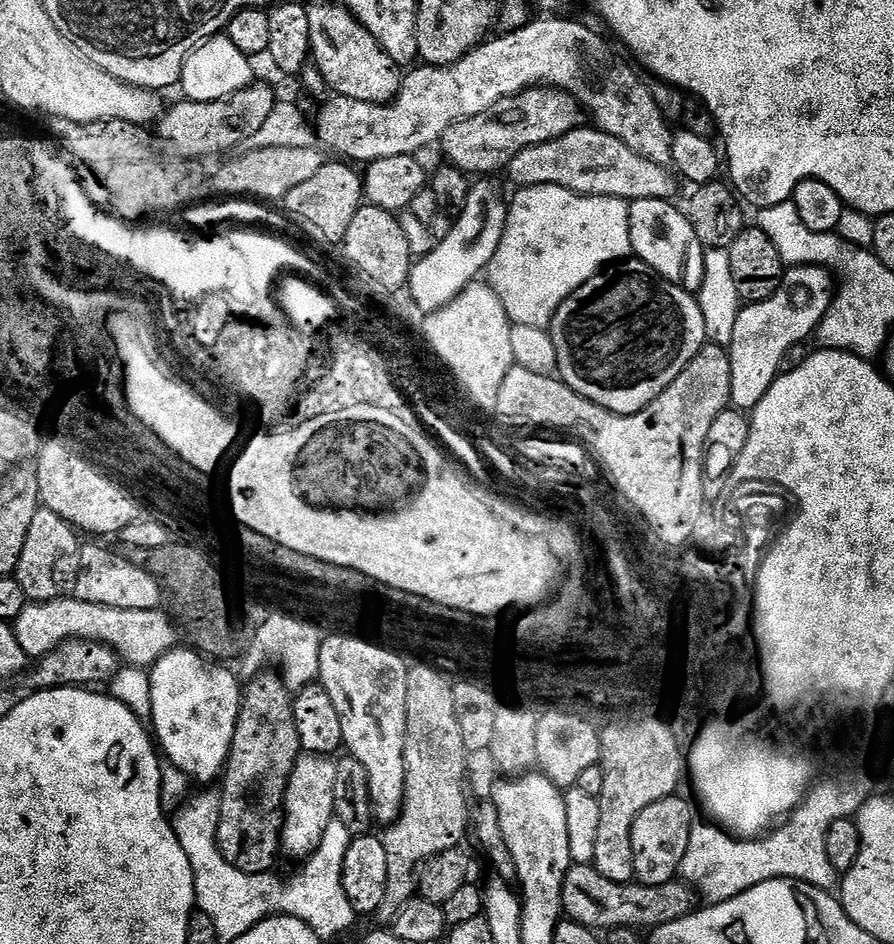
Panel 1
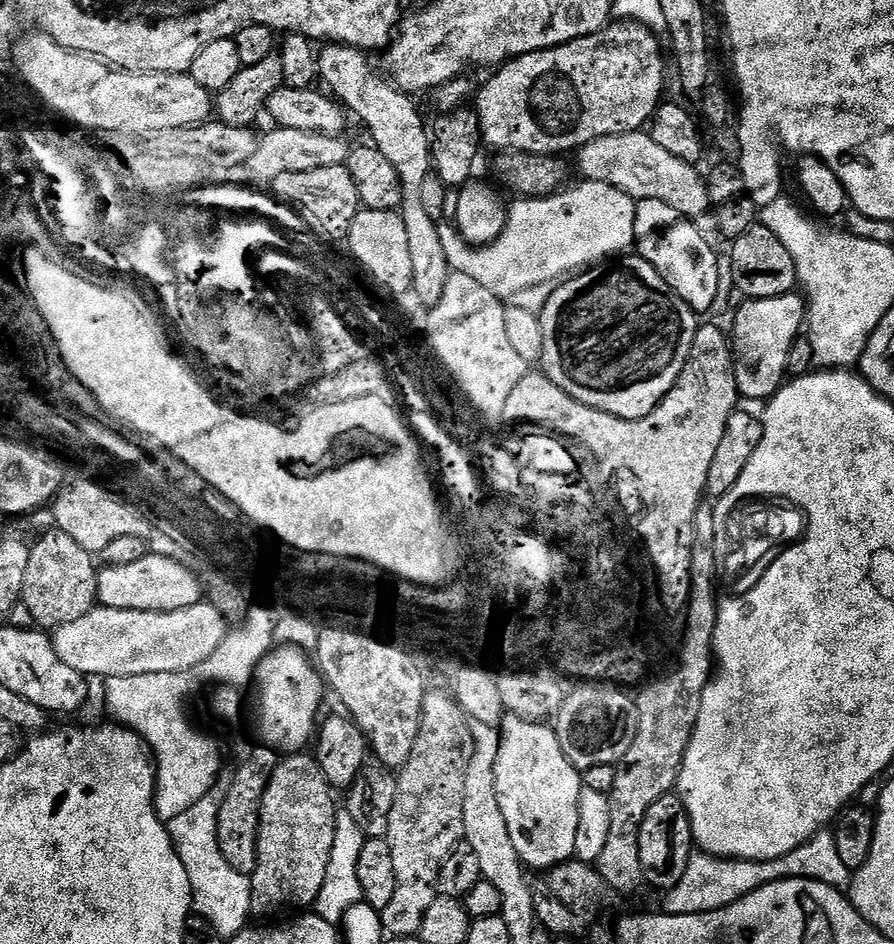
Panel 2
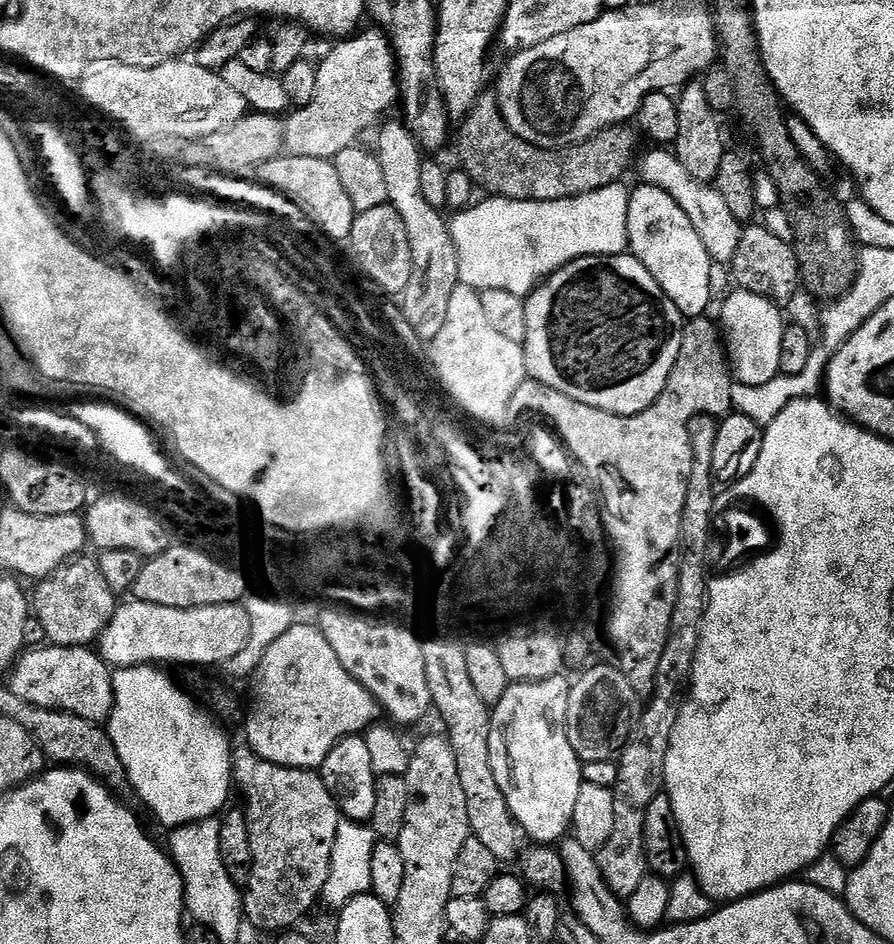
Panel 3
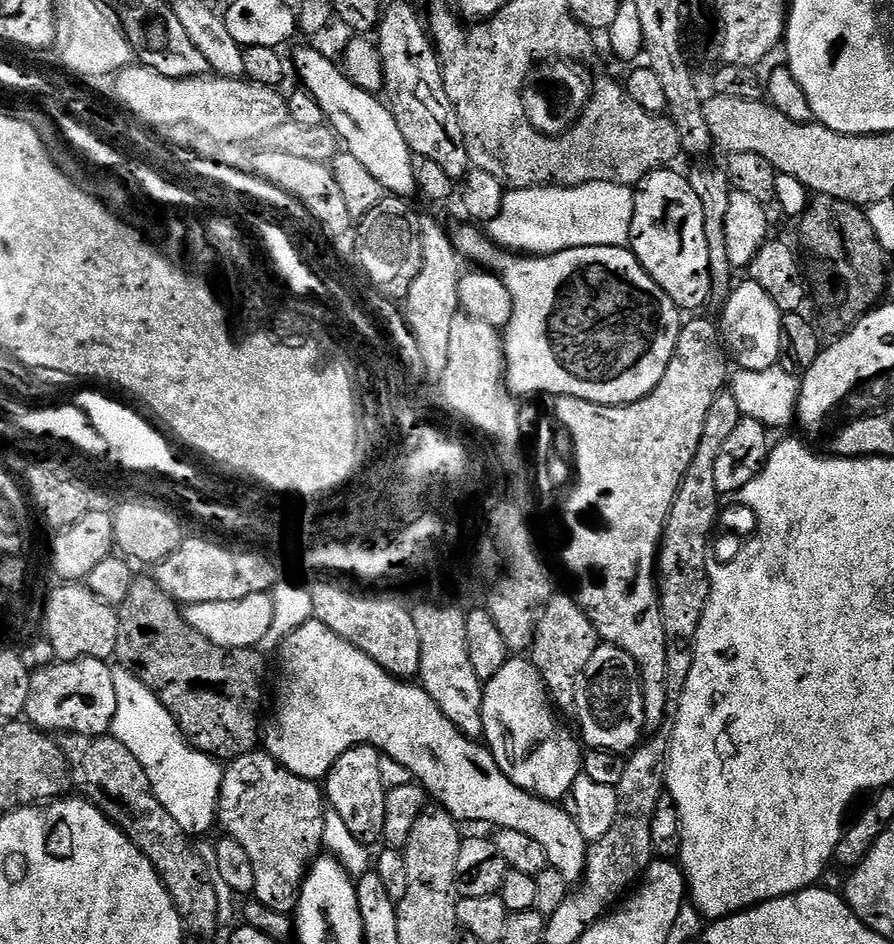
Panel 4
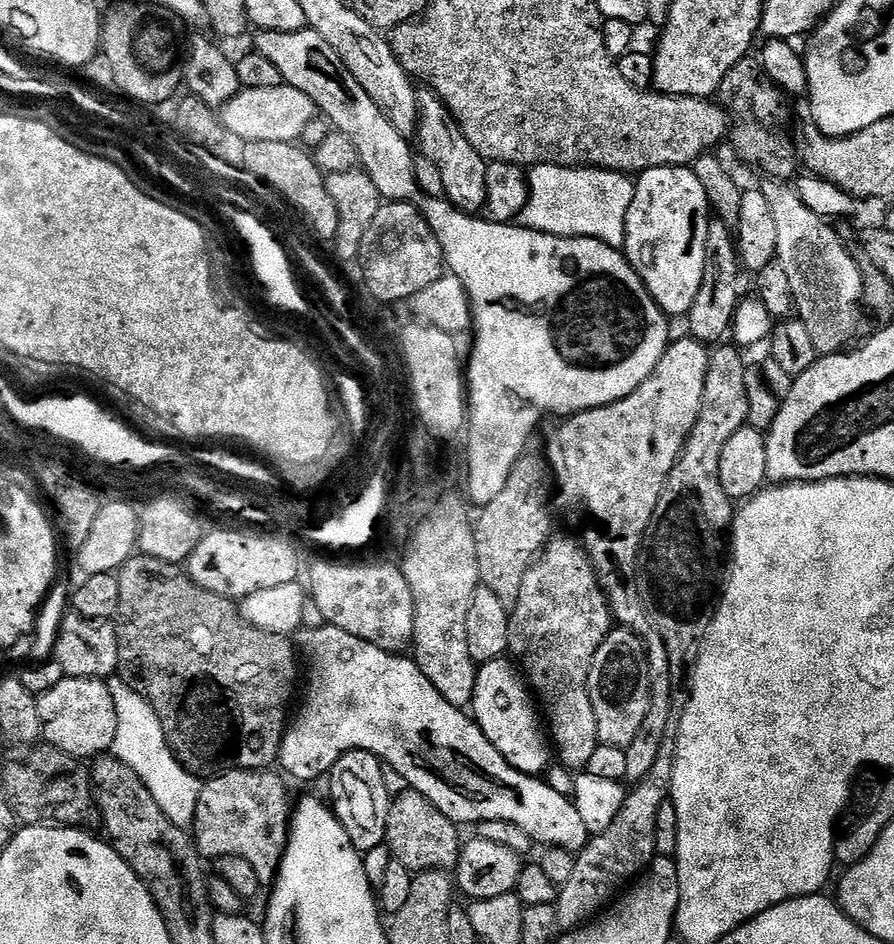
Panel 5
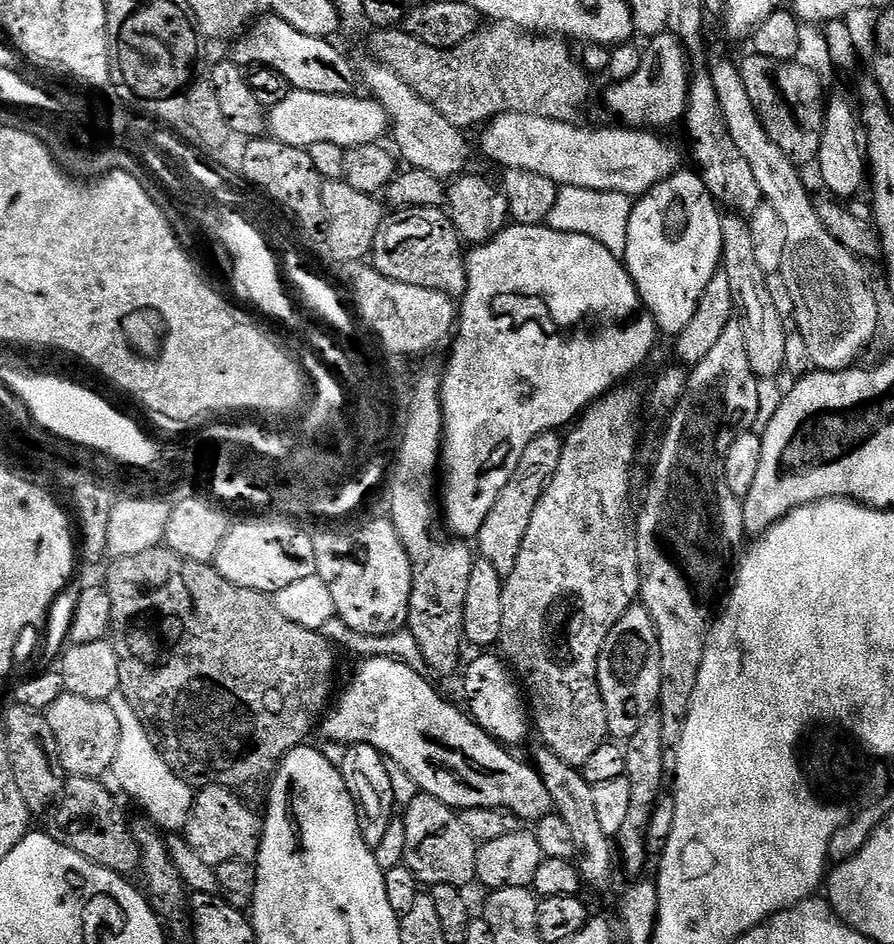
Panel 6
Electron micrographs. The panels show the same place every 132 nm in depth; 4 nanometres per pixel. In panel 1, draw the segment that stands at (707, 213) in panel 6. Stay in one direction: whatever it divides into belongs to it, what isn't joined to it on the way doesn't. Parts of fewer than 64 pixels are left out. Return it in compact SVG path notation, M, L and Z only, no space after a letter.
M634 200L629 203L632 251L635 259L653 268L663 280L696 294L703 284L706 249L698 242L698 234L694 234L694 226L690 226L687 215L674 205L666 200Z

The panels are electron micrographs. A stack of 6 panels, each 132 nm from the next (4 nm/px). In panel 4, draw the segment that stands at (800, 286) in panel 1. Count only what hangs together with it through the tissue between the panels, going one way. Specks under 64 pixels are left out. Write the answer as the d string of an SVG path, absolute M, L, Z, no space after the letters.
M745 279L744 283L741 285L739 283L729 293L722 308L724 308L722 322L720 321L722 340L737 367L755 372L775 367L780 358L783 313L766 294L766 290L752 279Z

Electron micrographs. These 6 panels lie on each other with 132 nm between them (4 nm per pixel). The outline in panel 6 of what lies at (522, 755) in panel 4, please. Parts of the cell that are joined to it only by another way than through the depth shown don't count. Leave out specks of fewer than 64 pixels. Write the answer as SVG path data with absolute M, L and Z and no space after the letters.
M484 652L478 654L464 672L464 692L468 695L468 708L473 720L483 732L487 732L494 740L500 741L505 746L520 744L530 732L530 712L526 707L525 697L522 695L521 685L517 677L509 670L507 663L501 657L492 656L493 653Z

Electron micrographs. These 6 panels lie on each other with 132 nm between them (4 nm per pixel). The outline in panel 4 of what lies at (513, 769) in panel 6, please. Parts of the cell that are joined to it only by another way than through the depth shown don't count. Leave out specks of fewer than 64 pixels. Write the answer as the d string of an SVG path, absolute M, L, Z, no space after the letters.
M315 618L298 626L281 641L278 656L280 685L276 688L276 709L263 725L262 748L286 770L307 780L320 782L327 777L336 759L346 754L346 750L355 748L357 744L369 744L387 759L389 756L394 763L401 764L412 775L409 777L431 799L433 796L434 799L441 800L436 802L442 805L443 811L453 820L481 820L484 824L496 824L497 829L518 830L518 834L526 834L542 845L549 865L556 868L558 874L562 874L567 884L576 886L583 880L590 844L582 838L582 830L578 830L575 815L568 810L563 812L559 803L542 800L514 786L514 782L510 782L510 778L502 774L487 747L464 736L454 726L454 722L450 722L450 718L442 714L434 698L430 698L430 694L419 683L393 676L391 672L378 666L374 658L358 650L358 646L346 642L346 638L334 634L330 626Z

